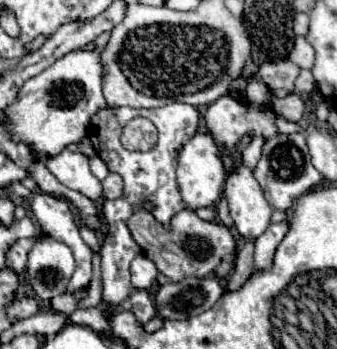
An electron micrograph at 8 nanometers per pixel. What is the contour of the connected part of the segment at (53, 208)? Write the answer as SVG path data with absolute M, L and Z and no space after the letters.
M37 193L31 201L31 211L41 225L41 229L67 243L69 249L75 255L75 273L67 285L69 293L75 293L79 289L85 289L91 281L91 255L93 251L87 247L87 243L79 235L79 225L75 221L75 211L71 203L63 197L55 197L49 193Z

